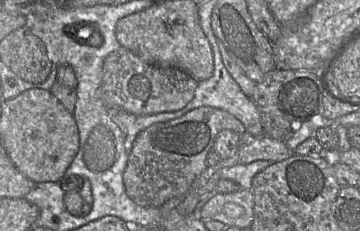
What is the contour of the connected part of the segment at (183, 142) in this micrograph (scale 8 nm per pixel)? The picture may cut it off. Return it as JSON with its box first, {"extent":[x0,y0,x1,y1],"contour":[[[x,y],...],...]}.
{"extent":[123,106,246,208],"contour":[[[203,106],[141,131],[133,143],[123,173],[129,198],[143,207],[160,208],[167,200],[184,195],[208,168],[207,155],[222,130],[232,130],[242,136],[246,127],[224,110]]]}

